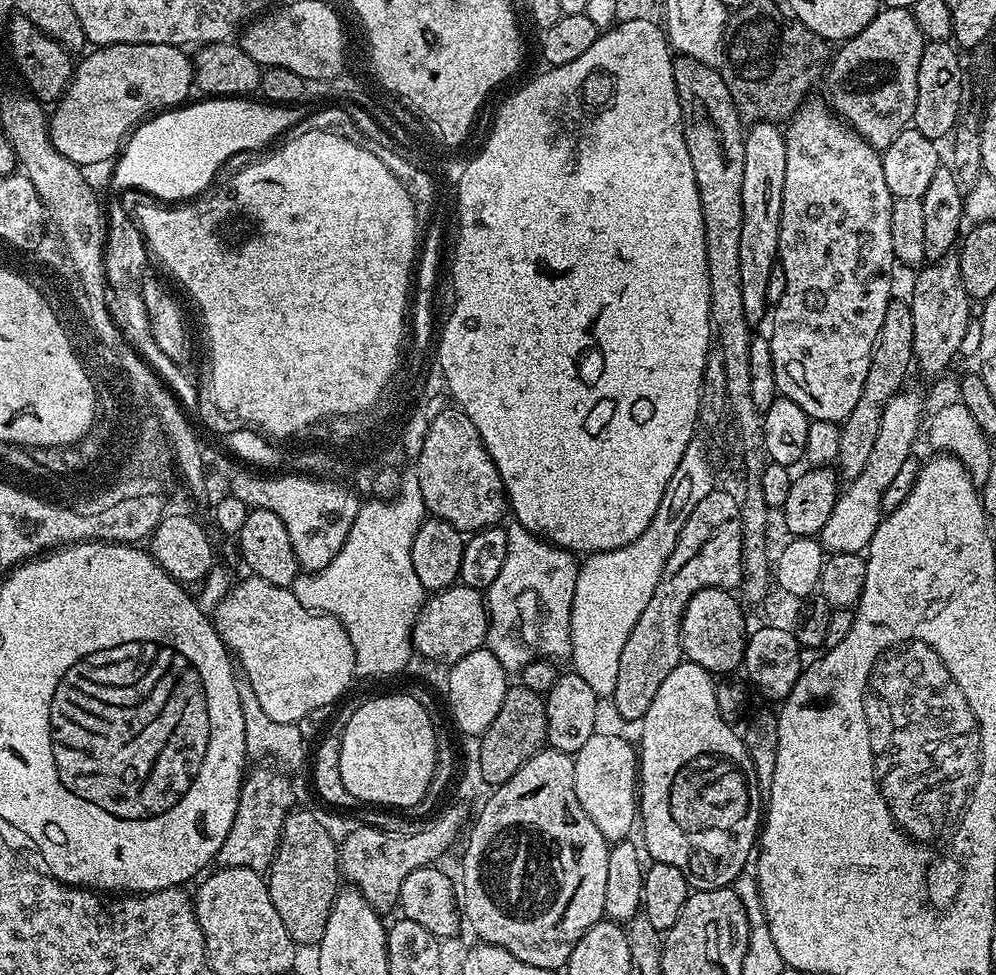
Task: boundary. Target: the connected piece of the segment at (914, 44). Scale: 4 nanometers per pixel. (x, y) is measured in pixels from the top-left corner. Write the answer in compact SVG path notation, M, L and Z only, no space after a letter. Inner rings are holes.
M881 7L880 11L854 38L843 41L839 45L840 53L833 55L830 67L826 72L828 80L828 96L826 104L841 120L852 125L870 146L883 150L911 125L914 118L914 102L918 102L918 62L922 62L922 50L925 46L922 30L918 30L918 22L914 22L911 11L906 8Z

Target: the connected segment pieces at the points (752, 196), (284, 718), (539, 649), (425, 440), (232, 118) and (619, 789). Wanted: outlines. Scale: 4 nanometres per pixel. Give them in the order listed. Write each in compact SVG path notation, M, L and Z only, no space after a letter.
M753 124L747 129L744 145L746 162L742 166L742 247L738 249L738 274L742 274L742 310L749 325L756 326L769 311L766 290L771 267L778 263L782 182L786 182L786 142L777 125Z
M251 574L245 577L217 602L216 616L214 612L216 633L238 661L239 671L248 678L266 714L274 722L299 725L308 718L310 710L335 705L335 700L351 686L357 670L350 634L346 634L343 626L325 612L304 608L302 602L294 598L291 588L279 588Z
M518 523L509 524L506 562L502 562L498 578L486 589L489 622L486 646L505 672L516 674L531 660L547 658L560 662L571 653L570 610L580 564L565 548L549 544Z
M454 406L445 407L433 416L420 442L422 442L422 448L414 471L422 489L425 509L433 517L450 522L462 534L471 534L480 532L484 528L495 527L500 522L503 512L506 512L507 496L504 493L501 476L488 451L485 450L484 443L481 442L477 427L470 418Z
M204 98L201 104L189 103L187 106L177 106L145 119L127 137L115 161L117 164L112 172L113 182L120 190L136 189L148 193L160 202L187 202L201 195L215 181L212 179L215 178L216 171L231 156L236 156L239 152L252 152L255 148L270 143L275 136L283 137L291 133L293 131L291 128L300 120L299 107L252 99L256 98Z
M597 730L593 736L586 738L586 746L574 753L574 790L578 794L578 802L582 802L582 810L602 830L605 840L615 842L627 840L633 835L632 827L638 824L638 752L628 740L615 736L612 732Z

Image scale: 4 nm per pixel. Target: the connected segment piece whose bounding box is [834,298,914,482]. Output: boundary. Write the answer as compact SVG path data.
M894 298L886 306L886 318L882 318L882 330L874 338L874 350L870 354L870 370L866 370L866 382L862 382L862 398L858 406L840 424L840 449L834 461L835 471L841 481L856 480L862 470L866 470L866 461L875 440L878 439L878 426L882 426L882 410L886 402L894 398L896 392L905 387L904 379L908 371L914 368L914 318L912 306L907 299Z

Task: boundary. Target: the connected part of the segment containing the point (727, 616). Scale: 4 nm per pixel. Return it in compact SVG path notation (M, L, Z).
M703 588L690 598L684 611L680 627L680 650L686 657L687 663L697 664L713 674L732 674L730 672L741 667L744 658L746 629L744 630L744 612L740 609L741 601L727 588Z

